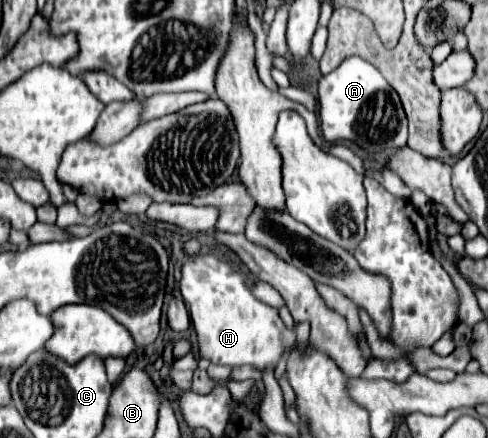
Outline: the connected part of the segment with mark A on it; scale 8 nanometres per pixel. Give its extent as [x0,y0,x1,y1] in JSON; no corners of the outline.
[318,57,406,153]

